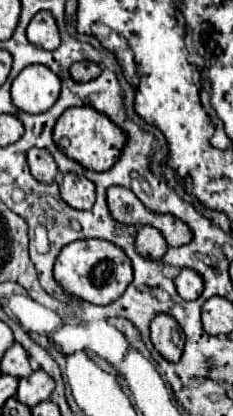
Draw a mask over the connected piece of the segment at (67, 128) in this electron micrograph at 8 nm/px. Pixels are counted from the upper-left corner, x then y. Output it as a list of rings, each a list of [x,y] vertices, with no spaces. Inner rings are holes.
[[[74,106],[74,108],[68,108],[58,118],[58,122],[54,126],[54,132],[52,132],[52,138],[54,138],[56,146],[70,160],[76,160],[78,164],[82,164],[84,168],[94,170],[94,172],[104,172],[104,170],[112,168],[114,162],[118,160],[122,148],[124,148],[124,142],[126,142],[124,132],[116,124],[112,124],[104,114],[96,112],[90,106]]]

